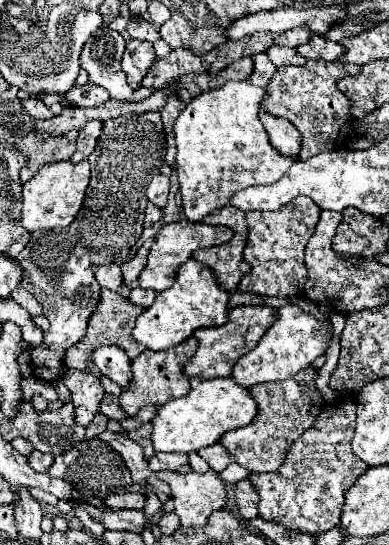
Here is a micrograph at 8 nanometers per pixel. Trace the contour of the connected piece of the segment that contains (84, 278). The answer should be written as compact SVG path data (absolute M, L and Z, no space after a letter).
M130 112L102 122L102 134L98 138L98 144L94 152L88 156L92 166L92 178L86 192L84 208L68 228L36 230L26 248L16 256L24 268L24 280L20 286L28 290L42 304L44 316L50 320L50 330L44 334L44 342L30 350L34 372L38 378L46 382L56 382L64 368L66 348L82 340L92 308L96 308L96 298L100 298L100 284L94 278L94 268L118 260L130 260L136 254L138 248L136 242L142 236L144 210L148 204L146 188L152 176L160 172L164 156L166 156L166 132L160 120L160 112L142 112L142 114Z

